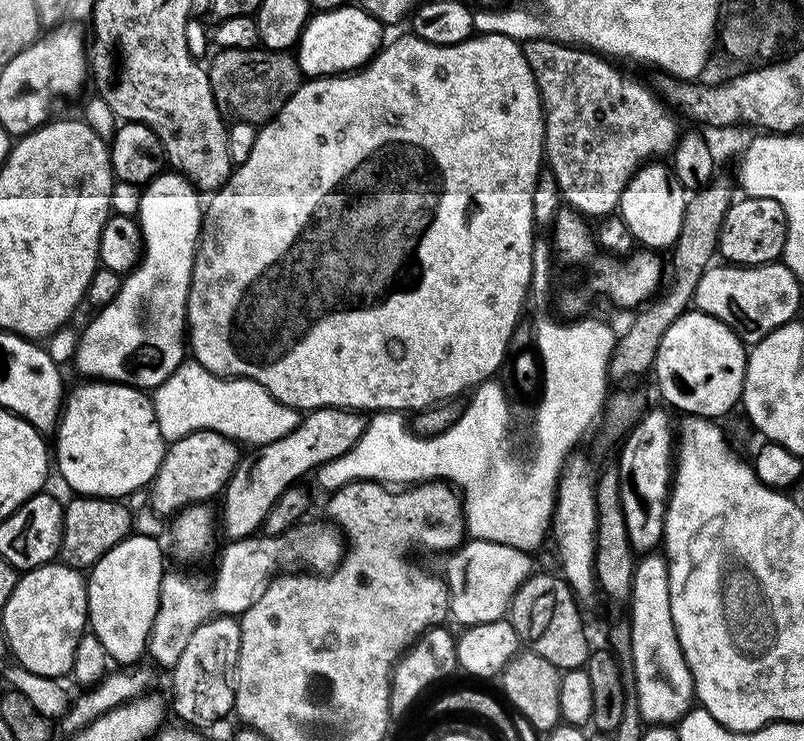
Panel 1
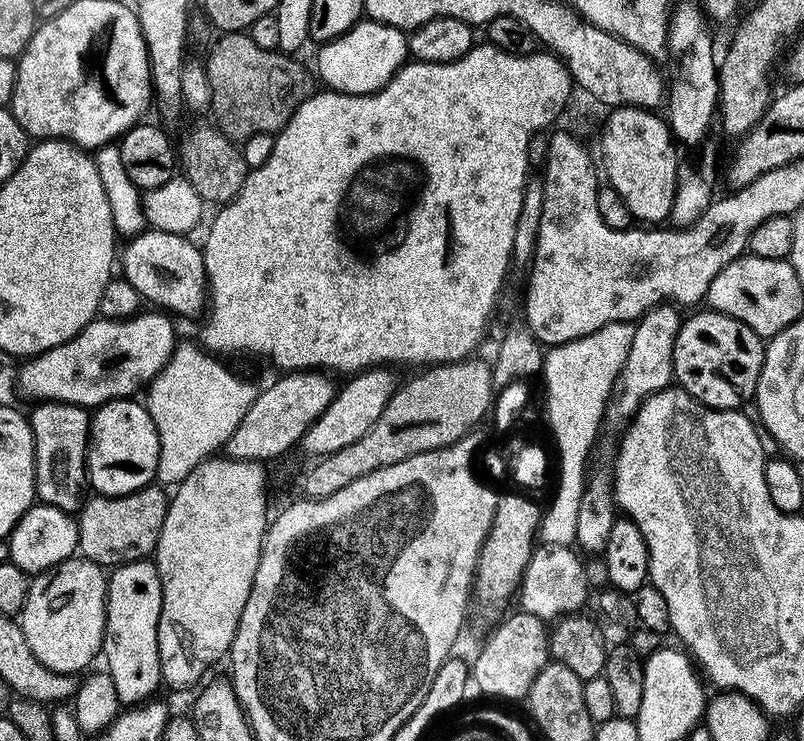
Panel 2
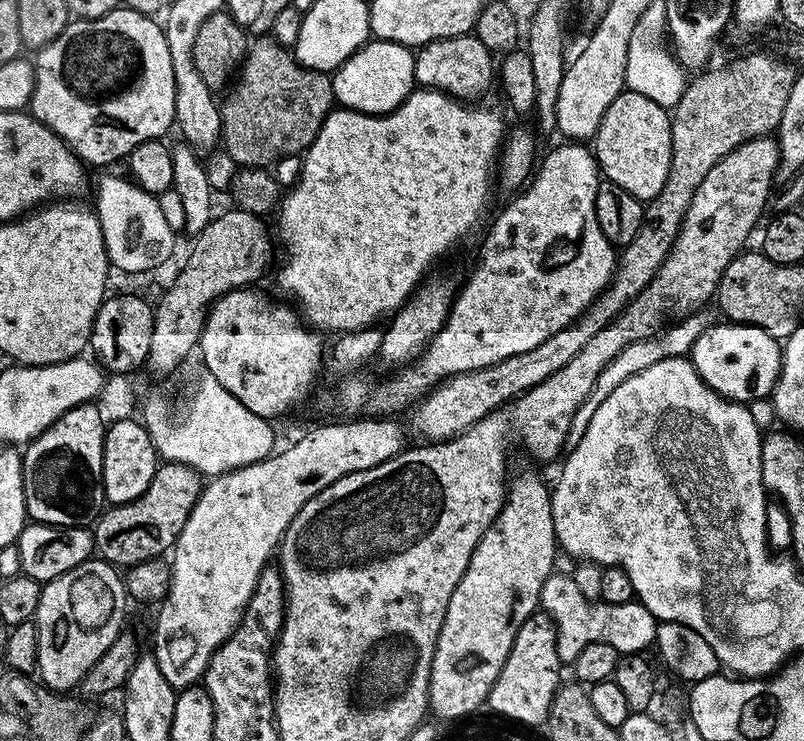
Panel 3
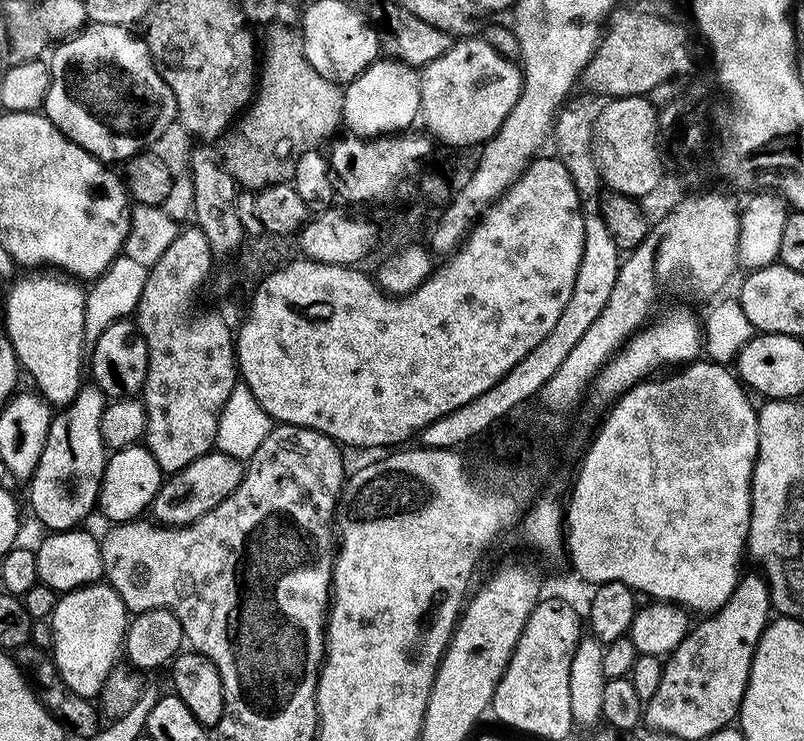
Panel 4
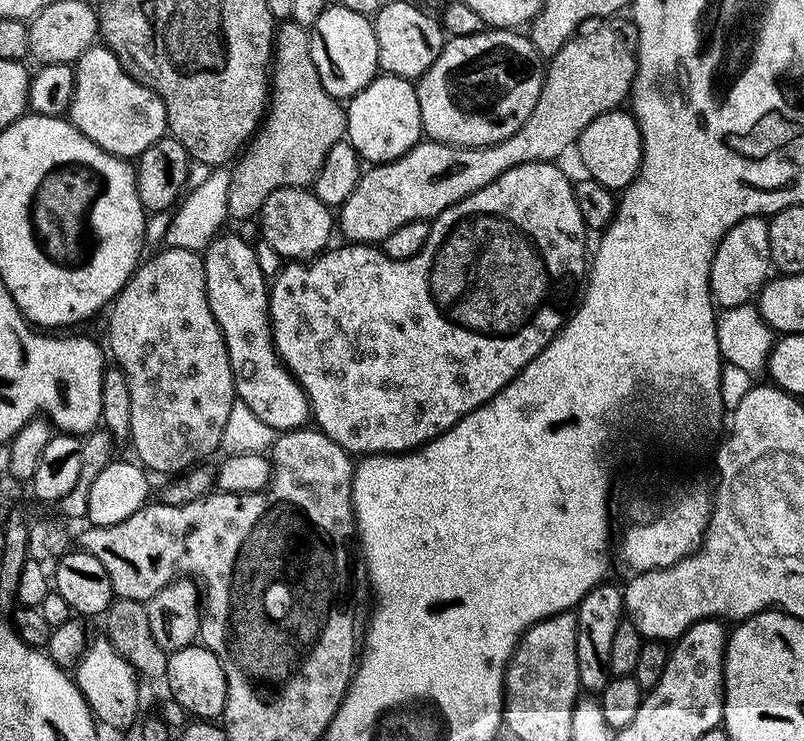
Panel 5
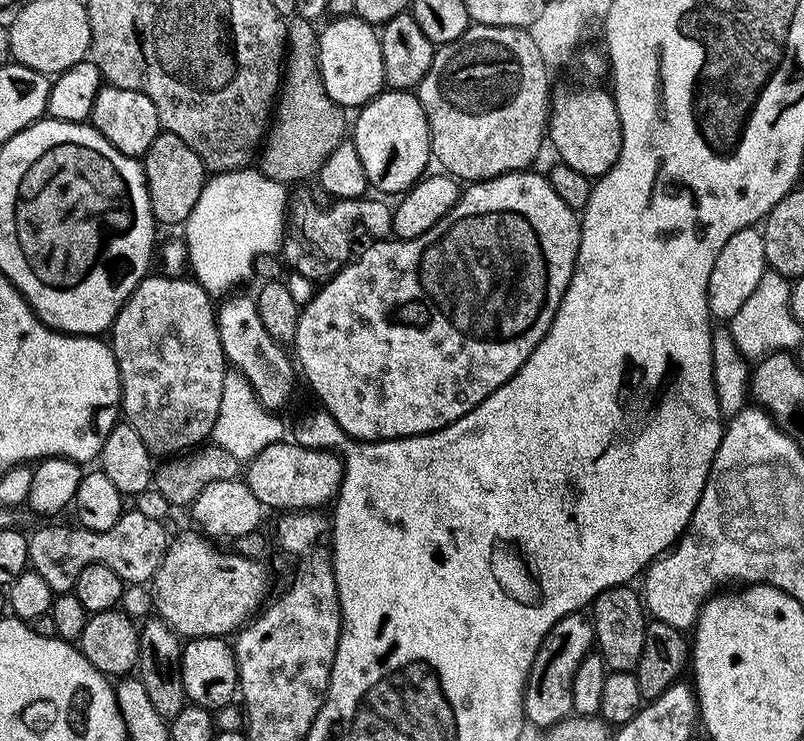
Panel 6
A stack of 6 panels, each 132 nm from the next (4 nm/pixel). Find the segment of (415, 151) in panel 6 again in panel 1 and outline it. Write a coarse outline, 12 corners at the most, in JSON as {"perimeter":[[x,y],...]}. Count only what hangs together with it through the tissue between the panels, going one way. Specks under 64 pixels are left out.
{"perimeter":[[362,7],[309,17],[294,48],[305,77],[343,76],[385,39]]}

